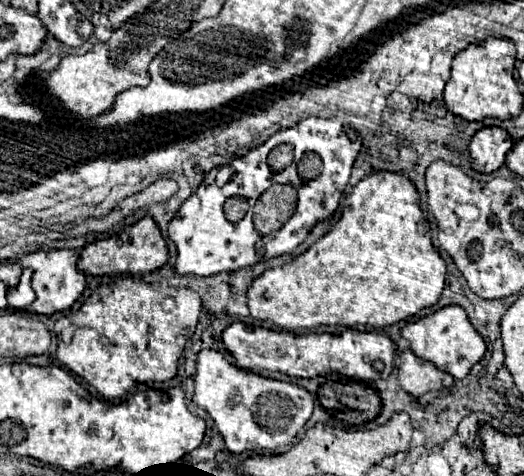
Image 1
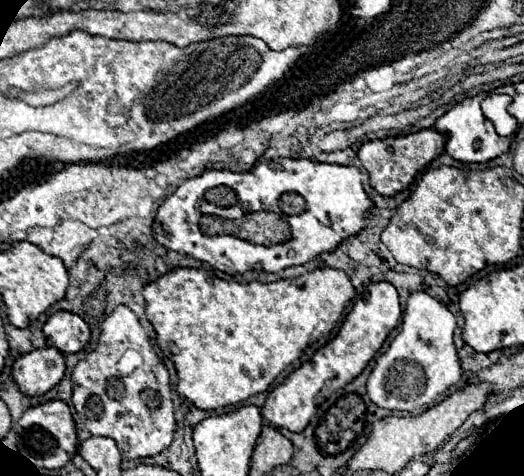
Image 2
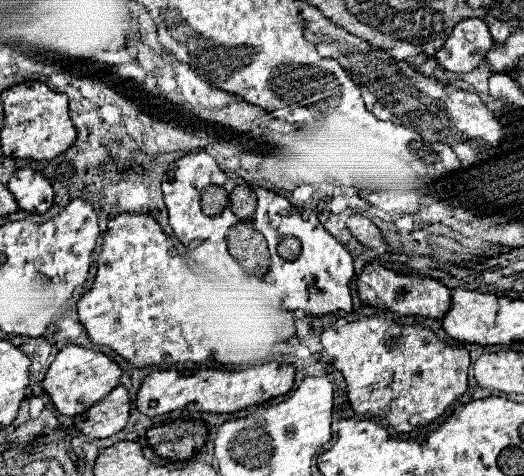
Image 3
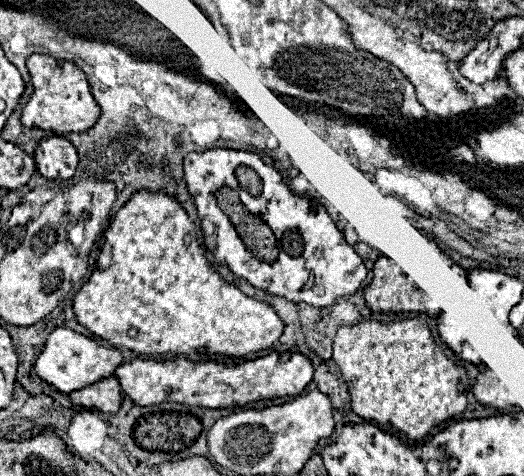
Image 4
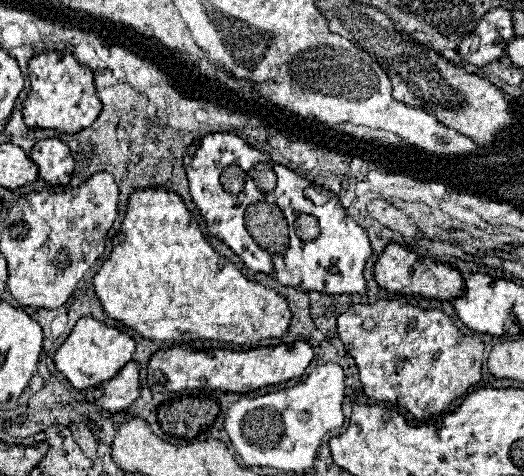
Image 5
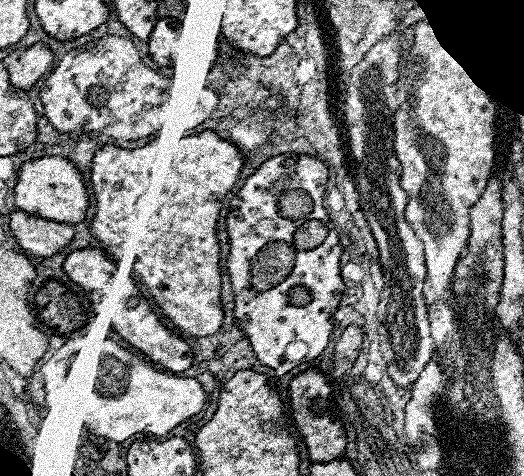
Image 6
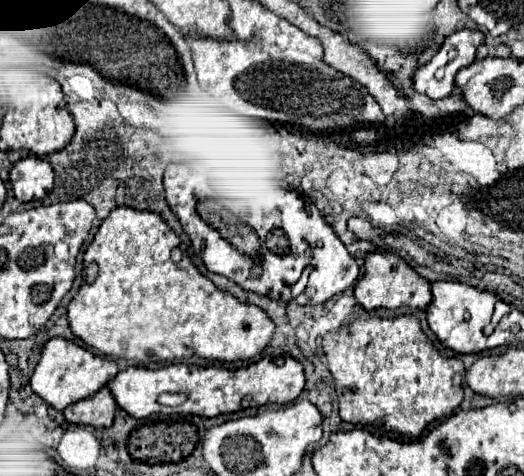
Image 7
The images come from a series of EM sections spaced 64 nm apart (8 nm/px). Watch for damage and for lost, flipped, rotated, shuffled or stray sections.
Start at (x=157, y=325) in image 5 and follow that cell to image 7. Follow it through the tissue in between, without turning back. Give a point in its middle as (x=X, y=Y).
(x=144, y=306)

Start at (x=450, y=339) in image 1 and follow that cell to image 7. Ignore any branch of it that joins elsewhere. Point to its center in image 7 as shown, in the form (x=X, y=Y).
(x=66, y=373)

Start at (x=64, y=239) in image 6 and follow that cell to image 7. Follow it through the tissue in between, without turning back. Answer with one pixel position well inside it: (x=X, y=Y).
(x=99, y=411)

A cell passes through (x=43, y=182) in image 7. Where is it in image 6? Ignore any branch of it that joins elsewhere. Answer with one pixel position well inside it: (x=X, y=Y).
(x=167, y=48)

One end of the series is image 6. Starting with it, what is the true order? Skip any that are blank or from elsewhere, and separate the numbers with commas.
6, 3, 5, 1, 2, 4, 7

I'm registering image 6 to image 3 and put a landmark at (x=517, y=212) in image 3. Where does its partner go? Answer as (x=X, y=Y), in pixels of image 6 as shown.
(x=452, y=457)

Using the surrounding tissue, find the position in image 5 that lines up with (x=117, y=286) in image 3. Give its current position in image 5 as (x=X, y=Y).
(x=136, y=265)

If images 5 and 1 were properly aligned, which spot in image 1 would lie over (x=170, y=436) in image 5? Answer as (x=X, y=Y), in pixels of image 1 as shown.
(x=364, y=425)

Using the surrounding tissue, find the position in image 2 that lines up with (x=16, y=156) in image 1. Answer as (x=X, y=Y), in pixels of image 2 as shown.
(x=422, y=17)

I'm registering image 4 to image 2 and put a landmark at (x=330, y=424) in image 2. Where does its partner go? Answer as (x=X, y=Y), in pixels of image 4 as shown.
(x=162, y=426)

